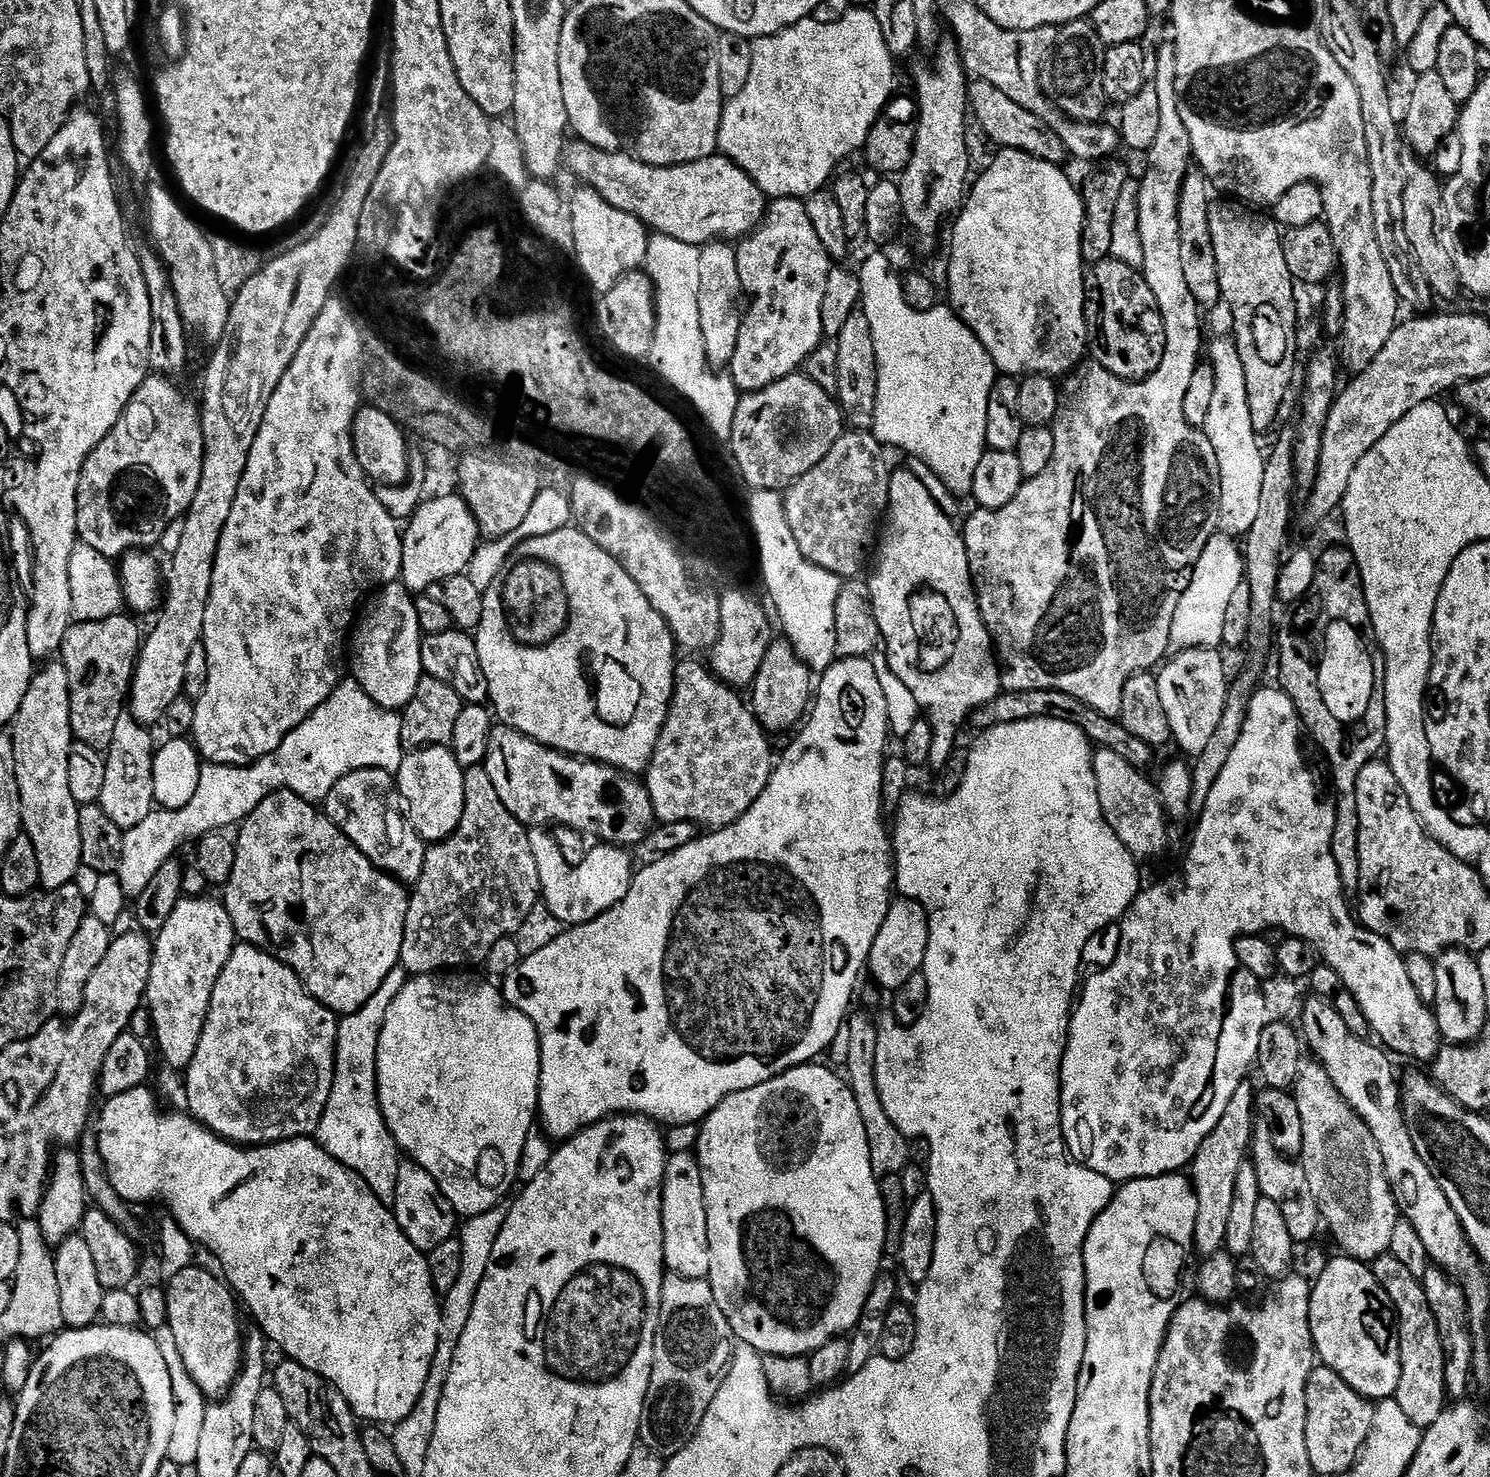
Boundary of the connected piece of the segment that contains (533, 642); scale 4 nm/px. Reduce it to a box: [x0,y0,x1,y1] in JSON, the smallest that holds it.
[474,526,678,774]

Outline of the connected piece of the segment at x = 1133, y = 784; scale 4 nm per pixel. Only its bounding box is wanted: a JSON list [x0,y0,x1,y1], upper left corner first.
[1092,748,1170,861]

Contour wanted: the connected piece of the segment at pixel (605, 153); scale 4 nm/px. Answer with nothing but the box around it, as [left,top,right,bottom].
[566,142,766,246]

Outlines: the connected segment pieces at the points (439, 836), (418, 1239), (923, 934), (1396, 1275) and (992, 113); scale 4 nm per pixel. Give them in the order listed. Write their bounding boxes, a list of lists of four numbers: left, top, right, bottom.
[[396,745,466,843],[394,1158,458,1253],[867,898,928,990],[1370,1254,1448,1430],[968,79,1069,164]]

